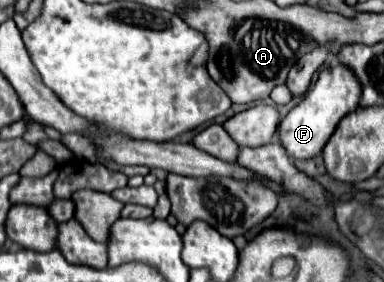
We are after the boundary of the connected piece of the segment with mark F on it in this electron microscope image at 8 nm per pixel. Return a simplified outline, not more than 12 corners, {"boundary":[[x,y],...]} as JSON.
{"boundary":[[324,69],[278,125],[292,159],[320,155],[340,119],[358,109],[360,83]]}

